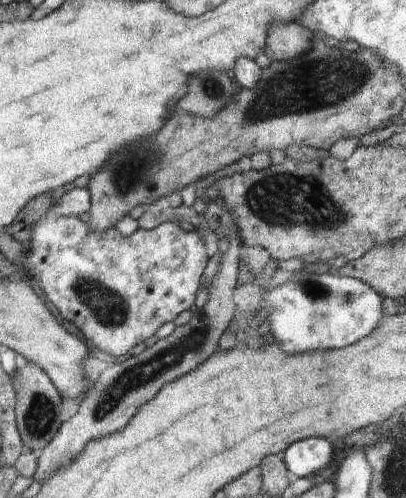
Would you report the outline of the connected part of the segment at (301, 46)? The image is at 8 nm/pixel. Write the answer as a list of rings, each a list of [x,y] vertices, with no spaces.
[[[296,19],[287,22],[276,20],[267,29],[267,40],[262,52],[272,62],[292,59],[312,49],[314,39],[318,37]]]

